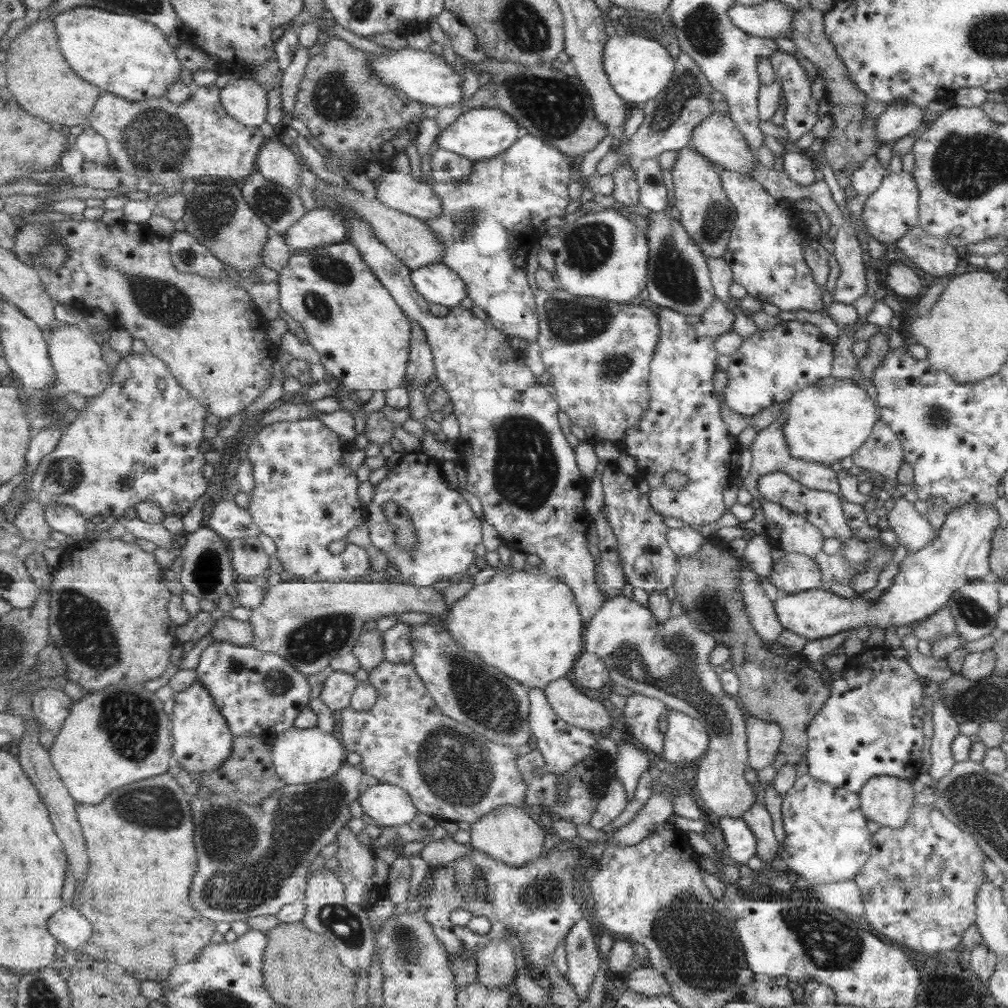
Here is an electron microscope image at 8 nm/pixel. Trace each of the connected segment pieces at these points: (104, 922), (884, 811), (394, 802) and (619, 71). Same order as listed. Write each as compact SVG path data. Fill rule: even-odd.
M169 772L164 775L153 776L151 779L140 780L127 786L114 790L101 804L98 805L86 805L78 803L76 806L78 812L78 820L85 830L85 838L87 838L87 844L89 844L89 858L91 858L91 872L89 872L89 878L87 878L87 884L85 888L81 890L79 888L79 896L73 895L71 905L80 908L93 925L93 936L83 947L85 957L91 956L94 959L100 961L111 961L120 964L131 974L137 978L137 980L154 980L161 984L164 980L169 978L172 968L180 965L187 964L194 961L201 951L211 943L211 938L215 934L216 923L211 918L205 918L201 916L201 912L197 912L195 908L191 908L191 902L189 902L189 890L191 890L191 882L193 882L193 876L198 869L197 850L195 850L195 824L193 822L193 814L191 814L191 806L189 806L189 800L187 798L187 792L179 786L175 777Z
M879 775L867 779L856 794L866 820L891 828L903 826L913 806L910 783L896 776Z
M396 784L367 786L359 802L365 817L383 828L409 824L420 813L409 792Z
M612 31L603 54L605 71L619 96L630 106L644 107L661 94L675 78L676 58L661 41L637 34L619 35Z

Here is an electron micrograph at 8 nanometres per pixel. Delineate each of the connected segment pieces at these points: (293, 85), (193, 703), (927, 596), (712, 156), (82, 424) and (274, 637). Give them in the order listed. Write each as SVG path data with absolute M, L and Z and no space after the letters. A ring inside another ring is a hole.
M300 46L296 52L291 65L284 70L283 75L283 111L287 119L293 118L295 108L297 107L297 98L301 86L301 80L305 76L311 54L307 52L307 48Z
M195 682L183 692L175 692L172 736L174 758L191 776L219 770L233 754L234 734L225 716L217 709L212 693L201 682Z
M973 502L973 504L961 504L961 506L957 506L957 508L951 508L950 512L945 514L945 520L943 520L943 524L939 526L939 532L937 533L937 536L934 539L931 539L927 545L925 545L922 549L915 550L915 552L907 553L901 562L898 564L899 572L897 572L897 575L894 577L893 584L889 586L889 588L885 589L884 591L881 591L881 596L872 604L868 603L861 599L860 596L858 598L855 598L853 600L845 600L843 598L840 598L839 596L834 596L832 593L830 593L826 587L822 587L820 589L810 589L805 591L800 591L794 594L780 594L777 599L775 599L774 602L772 602L774 607L774 612L777 618L777 623L788 632L793 632L793 634L797 634L797 636L801 636L800 638L803 638L806 642L809 640L814 639L822 639L826 636L831 636L837 633L841 633L847 629L855 630L857 627L862 625L868 625L872 628L874 627L883 627L884 629L891 627L891 625L897 627L902 625L908 625L909 623L913 623L915 621L921 622L925 619L927 619L933 612L936 612L937 610L941 609L943 606L946 605L948 602L948 599L951 597L951 594L955 591L957 591L961 586L964 586L965 584L968 584L969 580L988 580L990 577L989 574L989 563L988 563L988 554L991 548L991 537L993 536L993 533L995 532L995 529L1000 526L999 525L999 518L997 515L997 512L994 510L994 508L987 508L985 504L979 504L979 502Z
M717 110L697 126L693 134L693 141L693 150L705 155L718 169L751 175L755 162L758 162L749 149L748 142L732 124L732 119Z
M149 349L143 353L133 353L131 350L128 355L125 355L117 363L113 372L113 381L110 388L101 392L89 400L86 400L85 408L77 411L77 419L69 425L65 430L61 442L52 453L49 453L41 462L41 466L33 475L30 482L30 494L32 498L39 501L45 507L52 503L59 503L62 505L69 505L77 509L81 515L87 520L92 516L101 516L107 520L120 520L125 514L125 510L129 508L136 508L140 502L145 500L155 500L161 508L163 508L166 515L180 516L187 514L191 510L191 506L207 492L209 488L209 479L203 476L203 468L207 464L205 452L201 452L201 442L205 438L205 426L207 426L207 416L209 416L209 409L201 404L201 401L193 395L189 394L180 381L173 375L172 369L169 365L161 360L161 357L155 356Z
M301 580L281 581L275 586L267 587L266 596L262 606L252 610L249 619L255 631L254 648L261 652L269 652L281 656L288 664L300 670L307 677L319 672L330 671L329 665L334 659L348 654L354 650L358 636L363 631L363 624L369 621L377 621L386 616L395 615L403 617L404 613L416 612L430 614L432 621L438 620L439 616L449 612L444 597L431 587L421 587L405 584L405 582L372 582L370 580L327 582Z

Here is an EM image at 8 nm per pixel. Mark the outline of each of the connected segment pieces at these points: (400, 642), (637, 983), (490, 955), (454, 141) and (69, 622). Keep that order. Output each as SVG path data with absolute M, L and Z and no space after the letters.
M400 620L383 633L385 642L384 656L394 664L412 663L416 653L412 646L410 626Z
M635 967L625 976L629 988L645 996L669 995L671 985L666 976L655 967Z
M511 938L493 939L477 952L477 976L487 987L512 986L518 974L515 943Z
M484 107L461 114L447 131L440 133L437 145L440 149L451 150L477 162L498 158L499 155L508 152L516 143L519 143L524 133L527 131L511 114L500 109Z
M92 539L91 542L83 542L82 547L72 547L68 544L63 548L63 552L58 560L58 567L52 573L52 581L48 589L52 592L50 604L52 605L52 614L50 617L49 632L51 642L56 644L59 650L64 653L65 661L67 661L67 678L72 682L79 684L86 691L97 691L97 689L105 689L109 685L115 683L137 684L145 683L149 680L155 680L159 676L163 676L171 667L171 656L173 656L173 648L179 643L177 640L177 624L169 618L167 614L167 602L171 598L169 588L163 582L163 568L154 555L154 552L146 552L135 542L125 542L121 539Z

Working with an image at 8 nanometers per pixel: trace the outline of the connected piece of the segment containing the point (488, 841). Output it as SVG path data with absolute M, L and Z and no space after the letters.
M513 805L496 808L479 822L471 825L470 843L477 849L489 854L494 860L509 866L521 867L537 861L547 852L545 830L531 818L530 810Z

